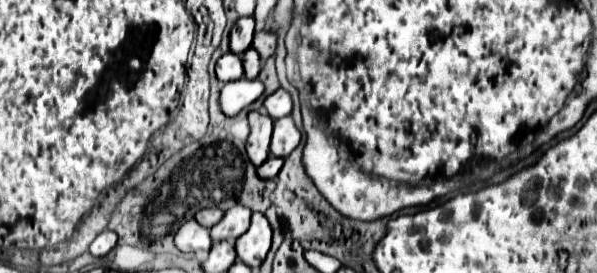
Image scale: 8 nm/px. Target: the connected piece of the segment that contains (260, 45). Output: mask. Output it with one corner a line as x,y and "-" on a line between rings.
261,31
253,37
253,49
259,53
261,57
261,63
267,61
273,53
275,53
275,35
267,33
267,31

